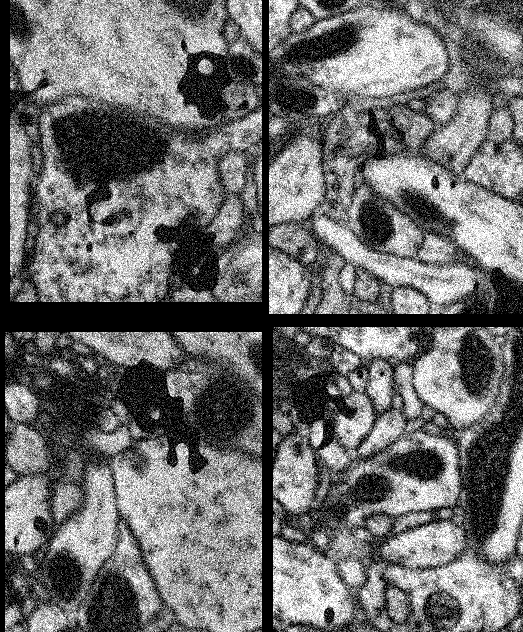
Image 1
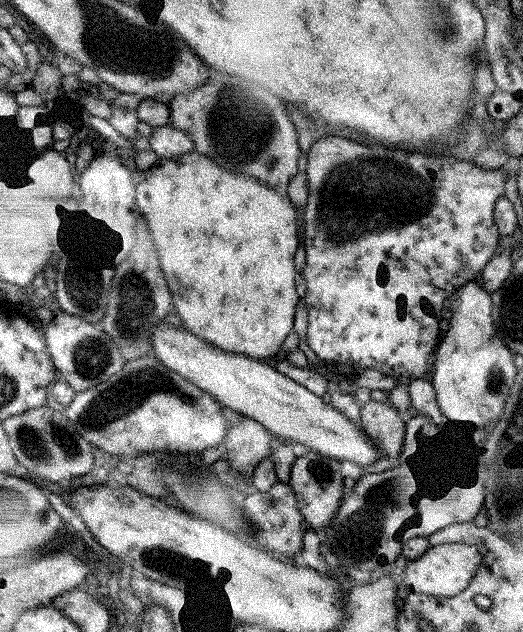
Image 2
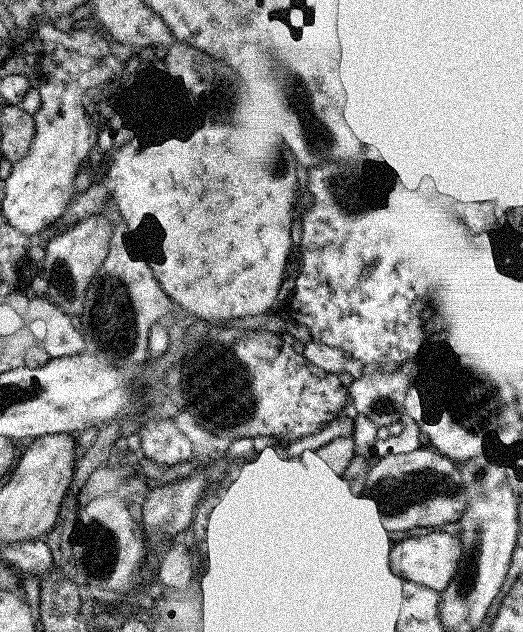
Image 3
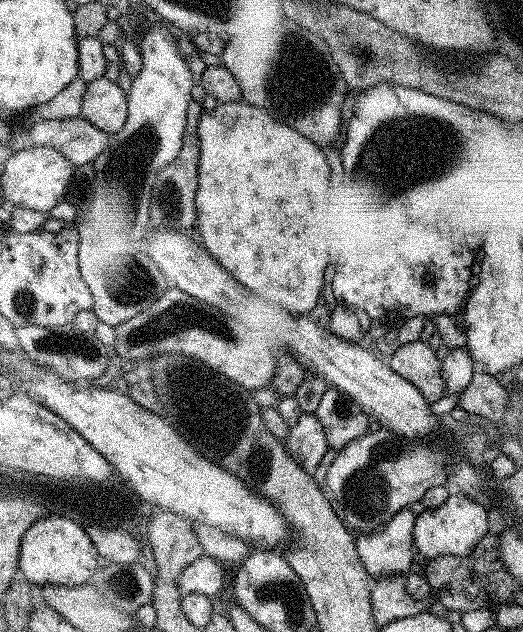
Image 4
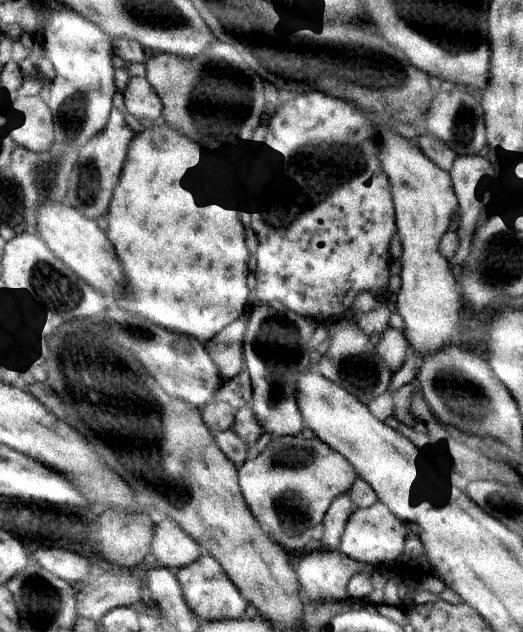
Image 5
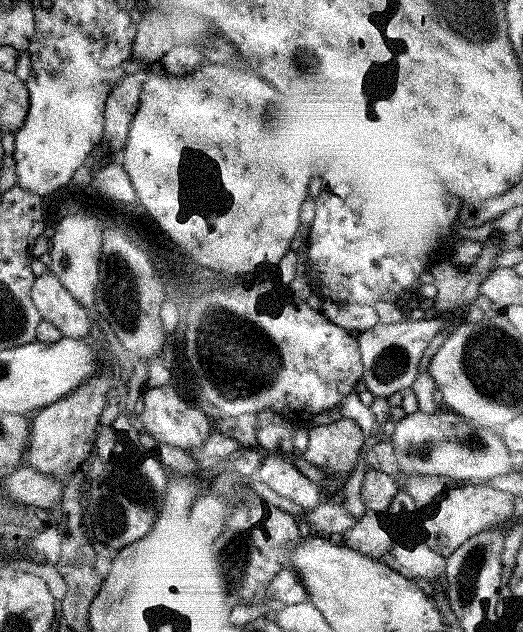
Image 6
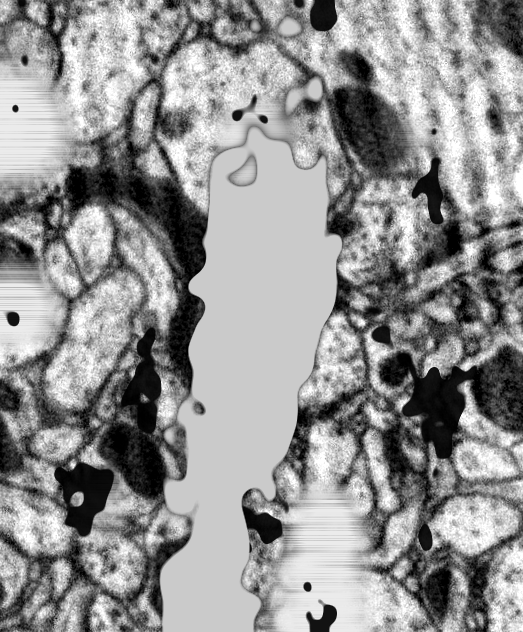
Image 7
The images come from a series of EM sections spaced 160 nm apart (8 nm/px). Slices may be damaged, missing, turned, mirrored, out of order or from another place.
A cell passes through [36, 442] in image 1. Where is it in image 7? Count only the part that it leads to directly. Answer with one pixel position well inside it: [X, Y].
[37, 52]

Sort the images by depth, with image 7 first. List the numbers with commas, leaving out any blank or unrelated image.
7, 6, 3, 1, 2, 4, 5

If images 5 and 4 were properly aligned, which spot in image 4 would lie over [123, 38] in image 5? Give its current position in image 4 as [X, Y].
[208, 29]

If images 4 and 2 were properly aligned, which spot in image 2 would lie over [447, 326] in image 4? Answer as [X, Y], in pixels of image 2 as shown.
[420, 372]

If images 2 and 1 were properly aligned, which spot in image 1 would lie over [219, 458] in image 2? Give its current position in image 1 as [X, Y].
[459, 96]

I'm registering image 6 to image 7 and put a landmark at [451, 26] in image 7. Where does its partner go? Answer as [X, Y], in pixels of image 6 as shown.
[405, 20]

